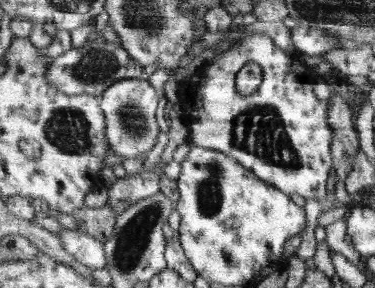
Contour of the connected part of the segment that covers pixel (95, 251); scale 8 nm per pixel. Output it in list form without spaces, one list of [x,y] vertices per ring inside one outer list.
[[[62,230],[59,234],[65,251],[73,256],[80,264],[88,268],[107,268],[108,259],[105,253],[105,244],[89,233],[81,230]]]

